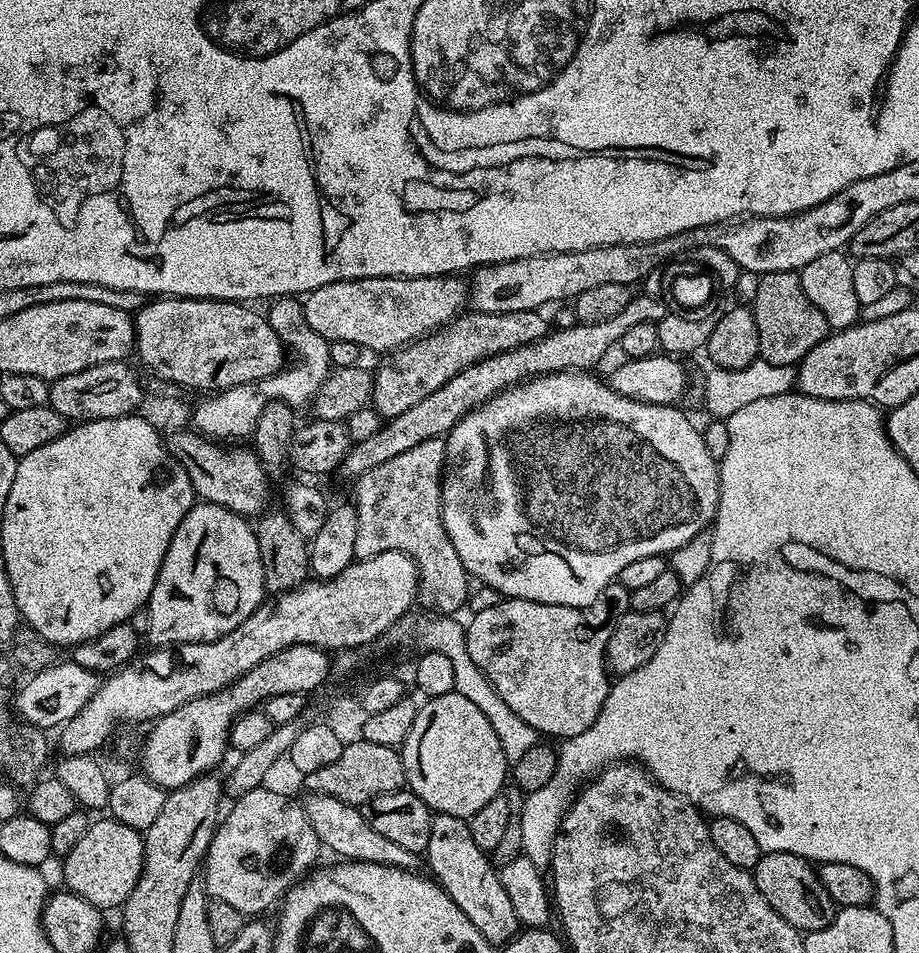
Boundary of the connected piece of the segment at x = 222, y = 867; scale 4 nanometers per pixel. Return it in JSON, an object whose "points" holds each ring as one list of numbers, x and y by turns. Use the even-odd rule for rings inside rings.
{"points":[[269,786,235,797,232,809,223,813,208,851,204,853,202,883,213,900,234,906,245,918,256,918,279,901,293,883,313,871,322,853,320,839,306,818,299,799,291,800],[276,868,288,868,288,876,276,876]]}

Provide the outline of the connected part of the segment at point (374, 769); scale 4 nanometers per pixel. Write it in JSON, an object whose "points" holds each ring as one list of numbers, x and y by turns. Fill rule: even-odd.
{"points":[[357,738,353,744,345,743,342,754,338,754,330,766,322,766,322,770,307,773,303,780,309,793,321,792,347,804,366,806,382,794,398,792,405,787,404,757,396,748,378,746,378,742]]}

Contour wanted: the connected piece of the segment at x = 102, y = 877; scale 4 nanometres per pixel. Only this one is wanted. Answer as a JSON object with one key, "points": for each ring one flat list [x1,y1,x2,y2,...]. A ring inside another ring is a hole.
{"points":[[111,818,93,819,86,834,74,842,74,846,63,856,64,880,67,891,86,898,95,908,119,909,126,902,130,890,138,882,144,865,144,837,130,826]]}

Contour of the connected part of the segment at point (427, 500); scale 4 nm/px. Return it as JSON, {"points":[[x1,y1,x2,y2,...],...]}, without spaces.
{"points":[[441,438,418,442,406,454,390,458,355,481,358,539,354,541,356,560,383,552,401,552,416,563,420,572,419,603,432,612,456,612,468,603,470,577,450,542,442,522,442,486,446,446]]}

